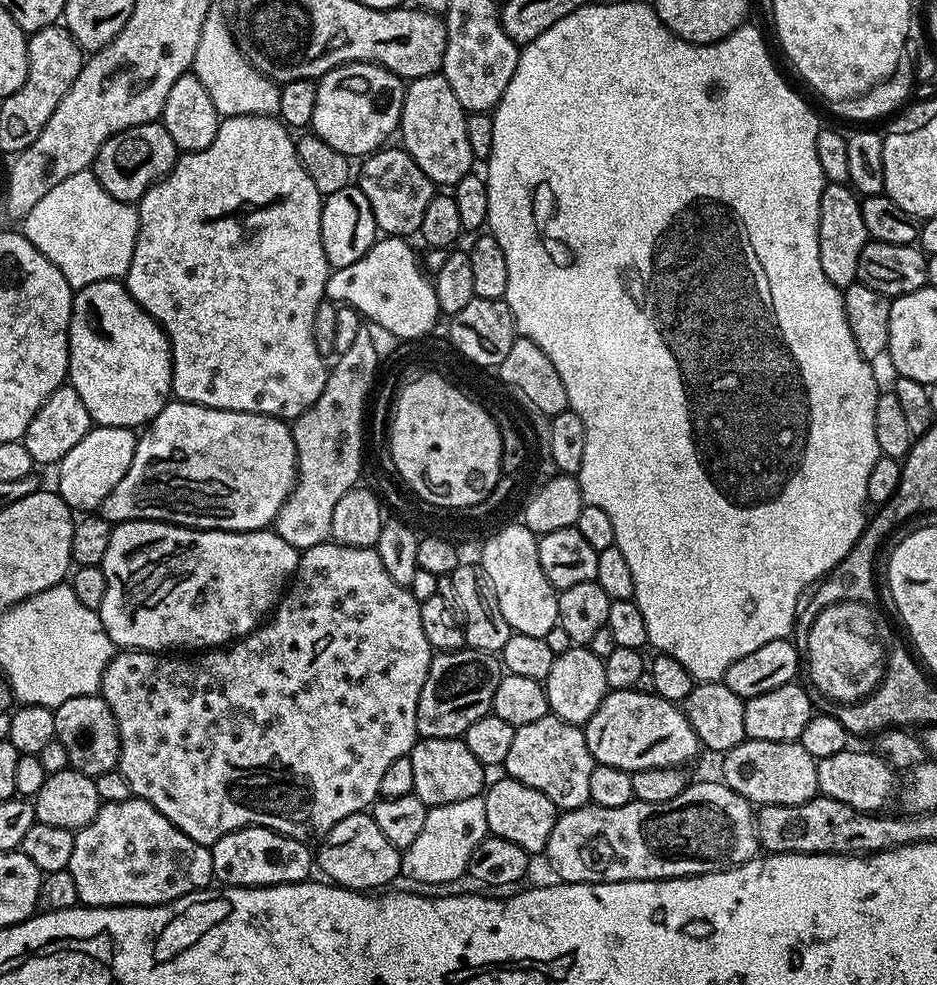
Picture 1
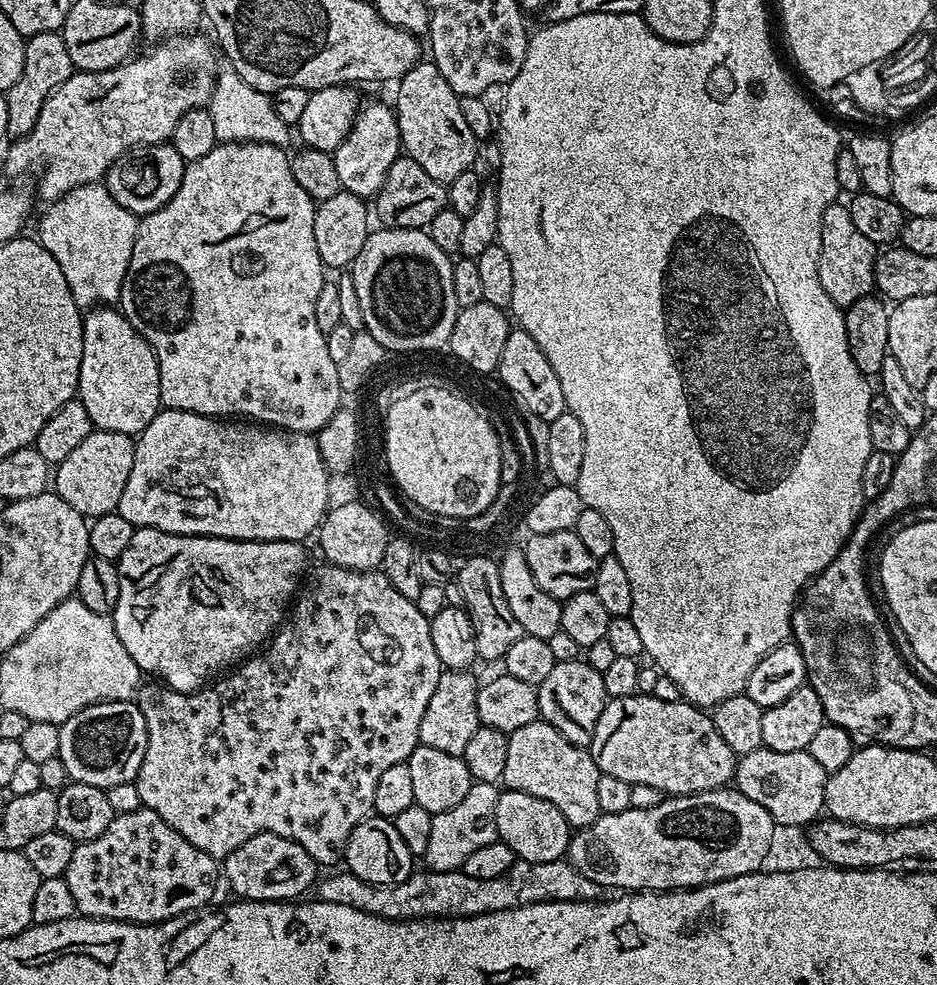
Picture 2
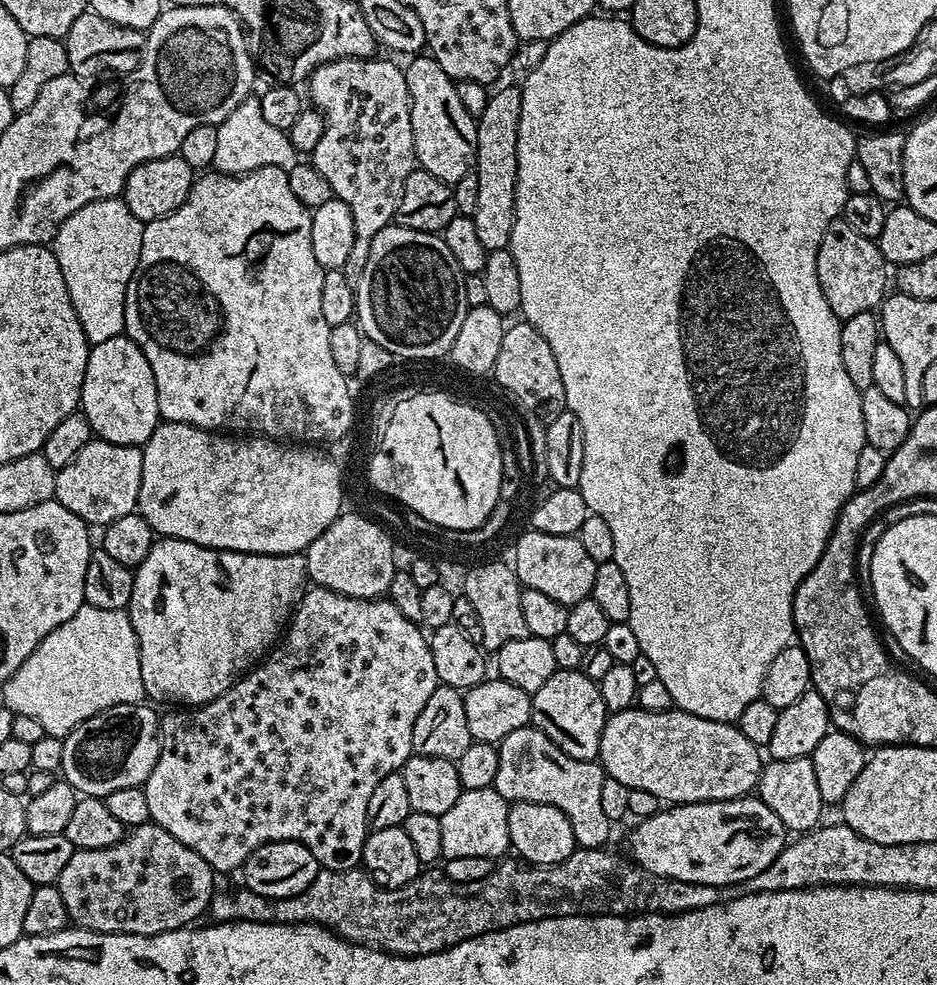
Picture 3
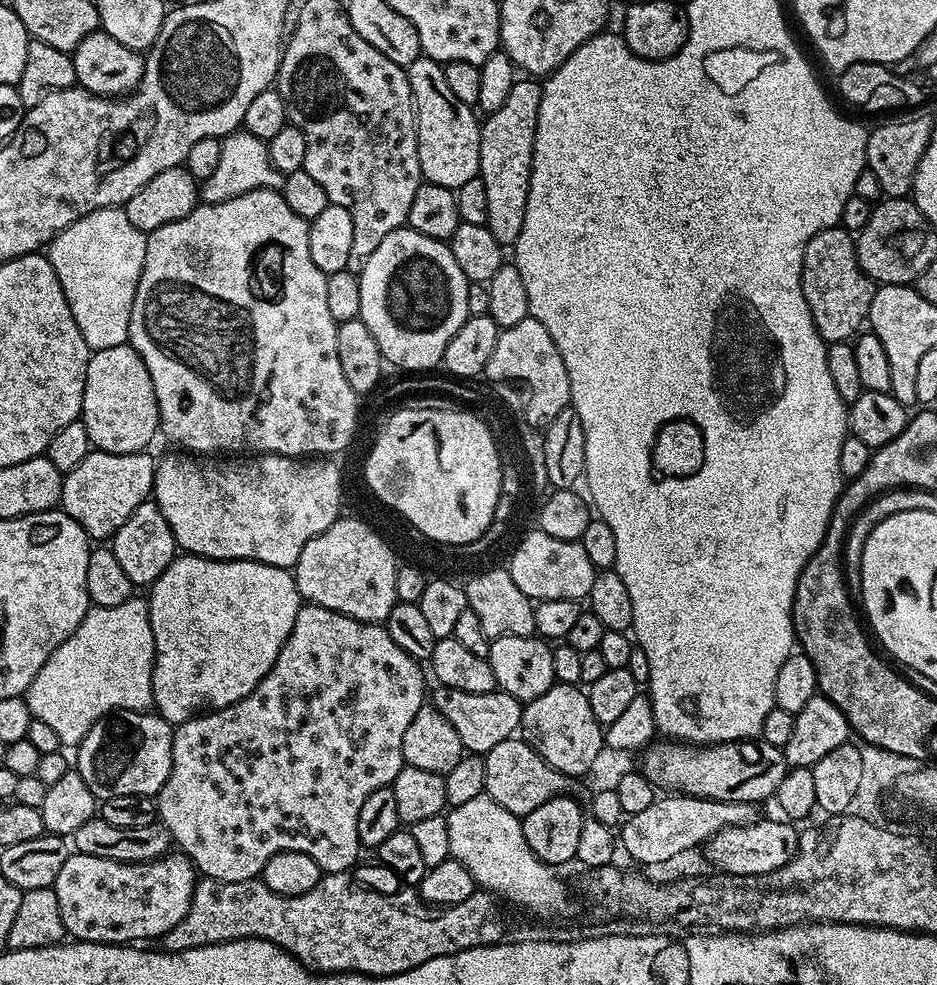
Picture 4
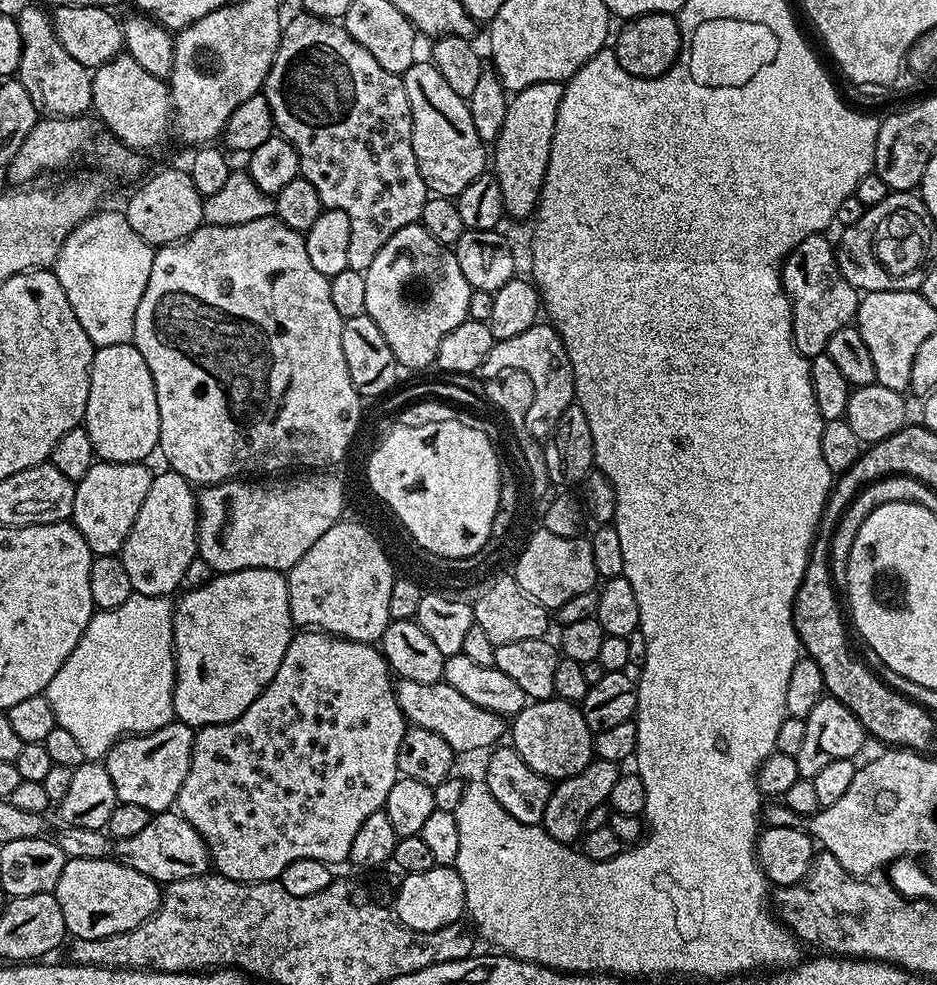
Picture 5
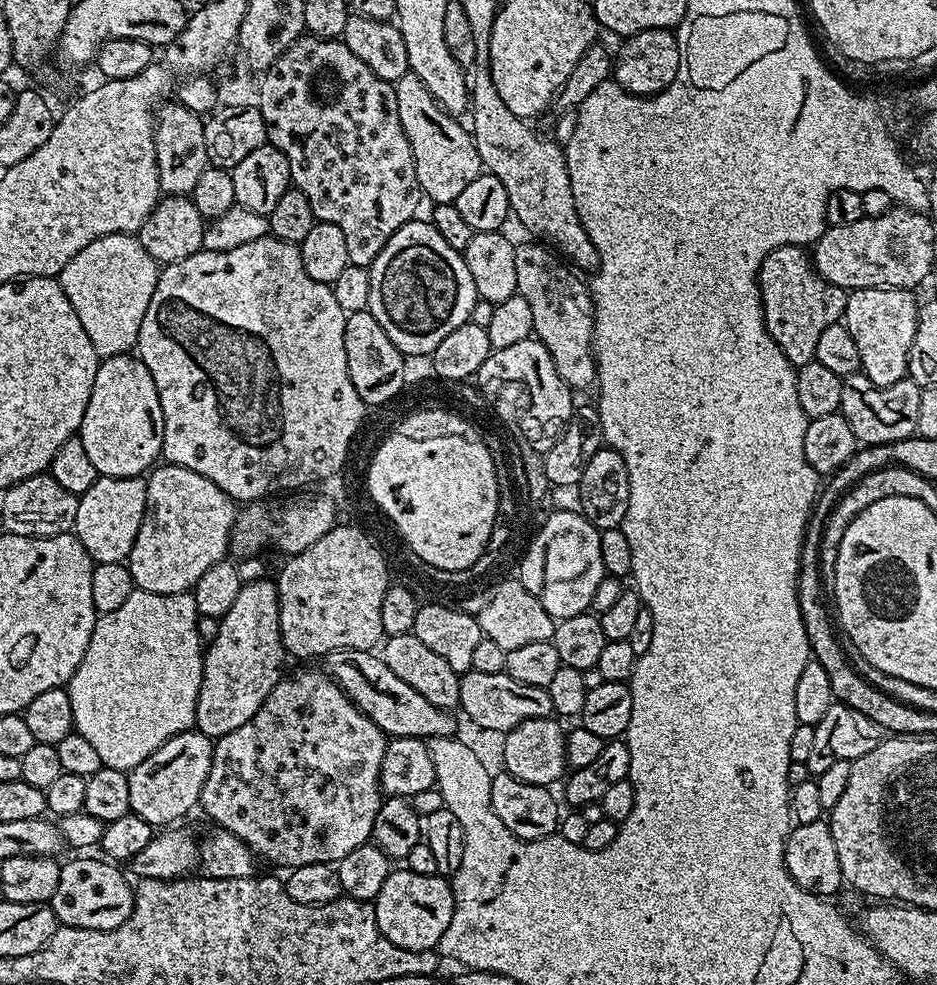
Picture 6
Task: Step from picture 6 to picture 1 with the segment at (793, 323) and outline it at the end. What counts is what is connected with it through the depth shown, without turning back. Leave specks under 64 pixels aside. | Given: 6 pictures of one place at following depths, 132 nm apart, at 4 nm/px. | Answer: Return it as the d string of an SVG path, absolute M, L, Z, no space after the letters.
M828 182L818 206L818 258L826 278L841 290L857 283L858 254L862 254L862 246L870 239L866 222L862 222L860 201L861 197L848 184Z

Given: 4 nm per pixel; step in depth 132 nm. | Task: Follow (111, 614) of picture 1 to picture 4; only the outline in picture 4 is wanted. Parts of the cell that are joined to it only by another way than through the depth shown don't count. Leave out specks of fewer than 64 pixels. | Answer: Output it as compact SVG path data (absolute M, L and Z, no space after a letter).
M191 554L177 555L175 560L166 566L166 570L150 586L150 594L147 593L148 613L150 614L150 630L154 630L154 650L156 661L154 662L154 674L152 675L152 702L155 711L167 724L184 724L194 716L205 712L211 712L218 708L225 708L250 694L258 682L266 674L270 674L270 666L278 658L286 638L294 630L294 618L298 618L298 610L302 607L300 591L296 585L296 577L287 568L270 566L257 560L211 560L205 556Z

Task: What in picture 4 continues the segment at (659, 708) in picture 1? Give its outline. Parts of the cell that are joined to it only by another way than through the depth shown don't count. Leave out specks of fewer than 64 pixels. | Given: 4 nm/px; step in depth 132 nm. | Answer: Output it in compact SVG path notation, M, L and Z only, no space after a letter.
M668 738L659 742L653 742L643 749L642 771L657 789L671 790L676 794L760 806L764 804L763 800L771 801L775 797L778 786L782 786L782 778L786 778L789 769L783 748L770 746L770 742L762 738L703 746L673 742Z

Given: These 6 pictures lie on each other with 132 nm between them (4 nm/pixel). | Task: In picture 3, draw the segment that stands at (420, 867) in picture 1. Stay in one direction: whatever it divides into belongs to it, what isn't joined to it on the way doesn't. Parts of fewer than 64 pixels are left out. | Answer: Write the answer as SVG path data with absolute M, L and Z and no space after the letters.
M495 787L486 790L461 791L458 802L439 818L442 822L442 850L448 858L490 858L495 861L509 851L509 805Z

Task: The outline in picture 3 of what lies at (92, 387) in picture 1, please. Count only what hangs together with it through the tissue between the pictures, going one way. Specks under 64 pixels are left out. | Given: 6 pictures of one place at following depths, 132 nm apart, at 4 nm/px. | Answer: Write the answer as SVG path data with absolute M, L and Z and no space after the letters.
M126 334L106 338L106 342L89 347L80 408L93 433L111 444L142 446L161 423L154 370L150 370L146 354L142 354L139 346Z

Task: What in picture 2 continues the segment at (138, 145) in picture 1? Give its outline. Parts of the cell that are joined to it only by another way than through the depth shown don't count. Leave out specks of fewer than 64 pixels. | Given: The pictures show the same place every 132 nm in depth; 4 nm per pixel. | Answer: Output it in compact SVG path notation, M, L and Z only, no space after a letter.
M171 142L147 145L146 150L133 150L123 156L119 156L108 167L106 187L108 192L126 210L130 210L138 218L148 216L156 212L174 194L178 194L178 186L182 186L182 174L185 161L178 150L174 150Z

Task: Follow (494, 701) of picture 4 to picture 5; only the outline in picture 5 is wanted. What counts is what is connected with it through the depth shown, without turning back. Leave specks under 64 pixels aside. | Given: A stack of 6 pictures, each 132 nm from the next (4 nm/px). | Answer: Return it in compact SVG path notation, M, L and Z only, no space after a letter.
M400 680L395 685L396 701L402 710L405 721L409 725L422 730L434 730L434 734L446 738L450 742L453 752L463 754L480 754L493 746L499 745L500 740L506 736L505 717L494 714L494 710L482 710L482 706L474 706L454 686L446 683L423 684L422 682L410 682Z

